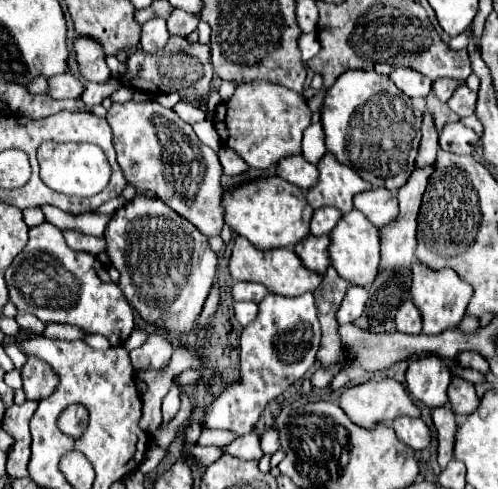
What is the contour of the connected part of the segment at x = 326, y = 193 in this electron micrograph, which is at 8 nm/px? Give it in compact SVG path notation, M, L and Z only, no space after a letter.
M326 153L320 163L320 181L306 191L308 203L318 207L336 207L344 213L352 209L352 197L362 191L370 191L372 185L366 183L352 167L346 167L334 159L332 153Z

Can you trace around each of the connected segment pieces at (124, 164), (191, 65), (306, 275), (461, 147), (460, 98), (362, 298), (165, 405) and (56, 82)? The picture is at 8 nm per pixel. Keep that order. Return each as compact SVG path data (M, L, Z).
M158 101L114 103L106 115L106 121L114 133L116 161L124 171L126 181L138 193L150 193L162 199L170 209L174 209L178 215L182 215L192 225L196 225L206 237L220 235L224 227L224 211L222 211L224 189L222 189L222 165L218 161L216 151L200 143L194 129L188 123L184 123L172 109L162 107Z
M172 37L166 43L166 47L162 47L162 51L158 51L154 55L148 55L142 49L136 49L134 53L130 53L130 57L126 59L126 75L120 77L120 81L126 87L140 89L140 91L146 91L152 95L176 91L186 101L198 103L208 95L212 77L214 77L214 71L212 71L212 63L210 63L210 47L202 45L202 43L186 41L182 37Z
M236 237L228 269L230 269L230 274L236 281L262 283L270 289L270 293L284 295L284 297L298 297L302 293L314 291L322 283L322 275L302 267L302 261L298 259L294 249L266 249L266 251L262 251L262 249L256 249L244 237Z
M448 123L440 131L440 147L456 155L472 155L480 147L480 137L462 123Z
M462 83L462 85L454 91L452 99L448 101L448 107L450 107L456 115L460 115L460 117L474 115L474 109L476 109L476 93L470 91L466 83Z
M358 285L348 287L346 297L344 297L344 301L342 301L342 305L340 305L338 313L336 313L338 323L340 325L354 323L362 315L362 311L366 307L366 301L368 301L368 291L364 287L358 287Z
M172 385L170 387L170 391L168 391L168 395L164 397L164 401L162 401L162 415L164 415L164 423L166 421L170 421L174 415L176 415L176 411L180 409L180 389L176 387L176 385Z
M74 73L50 77L48 83L50 83L48 95L54 99L80 99L80 95L84 93L84 85L80 83L80 79Z

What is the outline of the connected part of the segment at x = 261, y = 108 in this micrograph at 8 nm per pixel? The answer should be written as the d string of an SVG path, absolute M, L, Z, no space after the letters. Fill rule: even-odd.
M246 83L216 107L212 121L224 147L234 149L254 169L268 169L286 155L302 153L300 141L310 119L312 111L300 93L274 83Z

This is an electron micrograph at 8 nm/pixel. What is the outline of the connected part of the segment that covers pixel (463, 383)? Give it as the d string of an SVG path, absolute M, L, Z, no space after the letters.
M462 377L452 379L448 397L450 397L450 407L454 409L456 415L470 415L478 409L478 403L480 403L480 397L476 395L474 385Z

